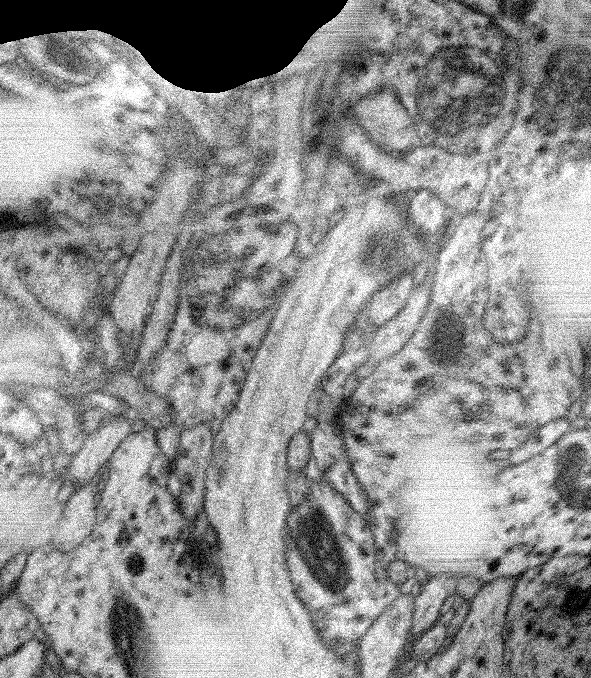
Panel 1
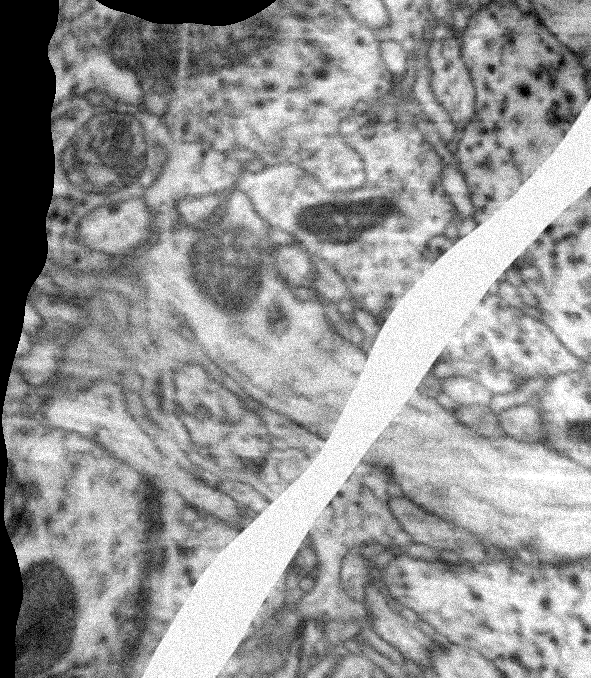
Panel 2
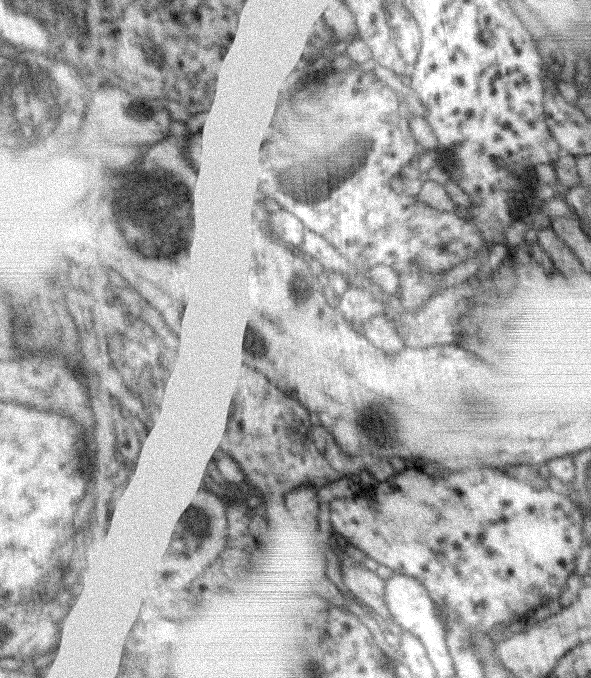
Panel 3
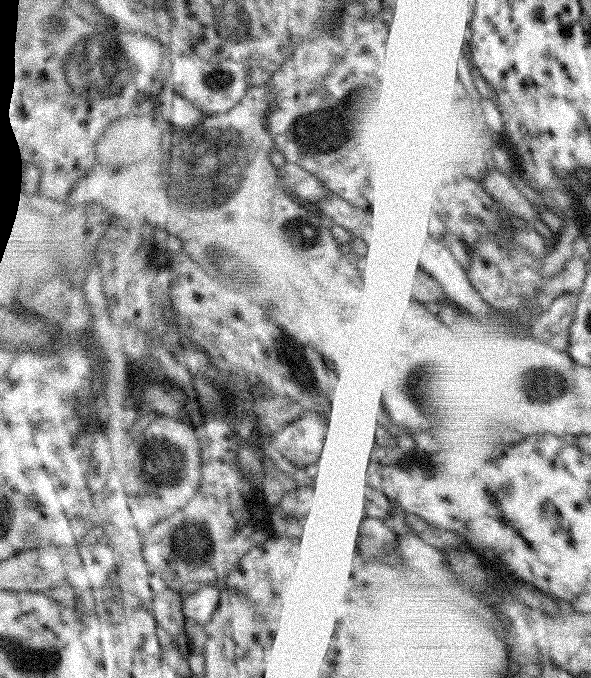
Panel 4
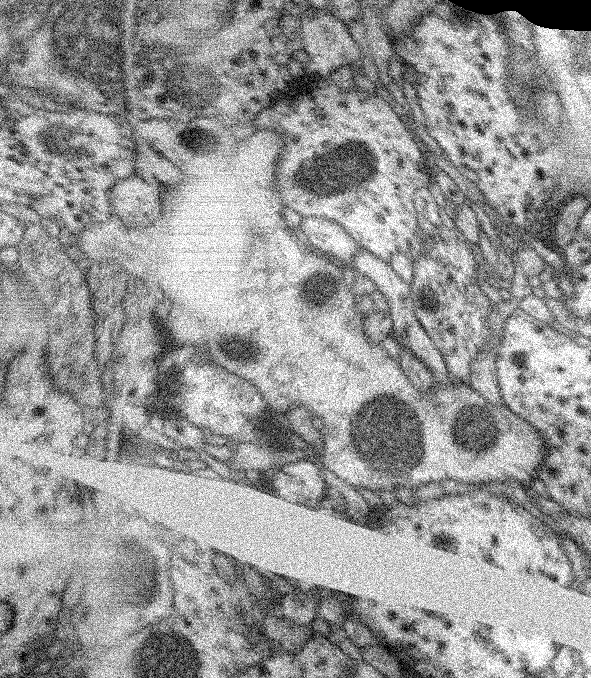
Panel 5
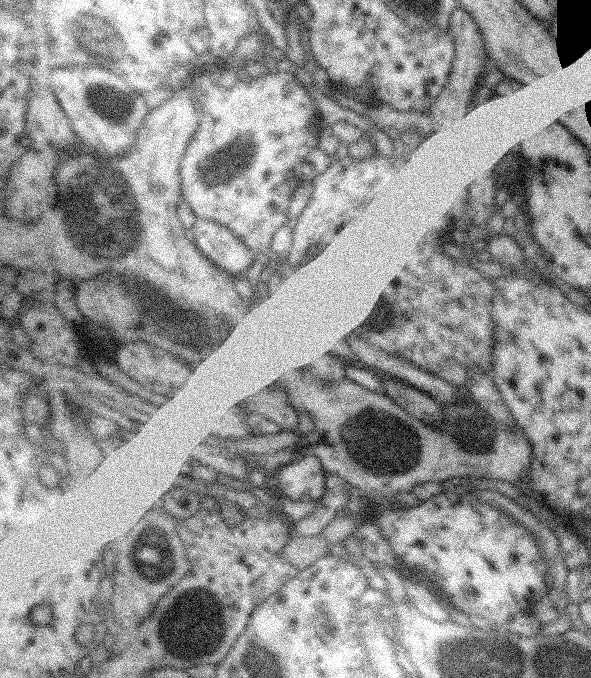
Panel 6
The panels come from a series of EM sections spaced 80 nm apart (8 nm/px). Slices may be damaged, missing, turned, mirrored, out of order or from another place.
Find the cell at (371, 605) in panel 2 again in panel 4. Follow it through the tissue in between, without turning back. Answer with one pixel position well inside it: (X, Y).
(582, 643)

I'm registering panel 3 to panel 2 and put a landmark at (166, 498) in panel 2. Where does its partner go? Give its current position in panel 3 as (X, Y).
(98, 455)

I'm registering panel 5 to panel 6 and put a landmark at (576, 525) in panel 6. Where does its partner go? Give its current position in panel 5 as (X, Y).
(583, 534)

